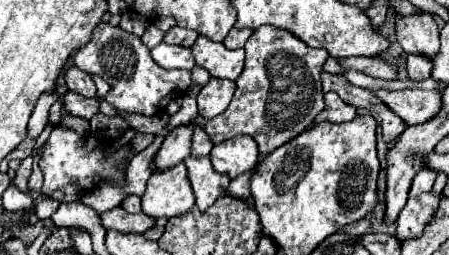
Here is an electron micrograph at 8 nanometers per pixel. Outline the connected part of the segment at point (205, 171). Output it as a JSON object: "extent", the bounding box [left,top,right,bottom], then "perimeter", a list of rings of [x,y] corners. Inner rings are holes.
{"extent":[184,158,230,212],"perimeter":[[[192,158],[184,160],[188,168],[188,178],[192,182],[192,190],[196,196],[196,206],[204,212],[210,208],[220,196],[226,194],[230,178],[212,168],[210,158]]]}

